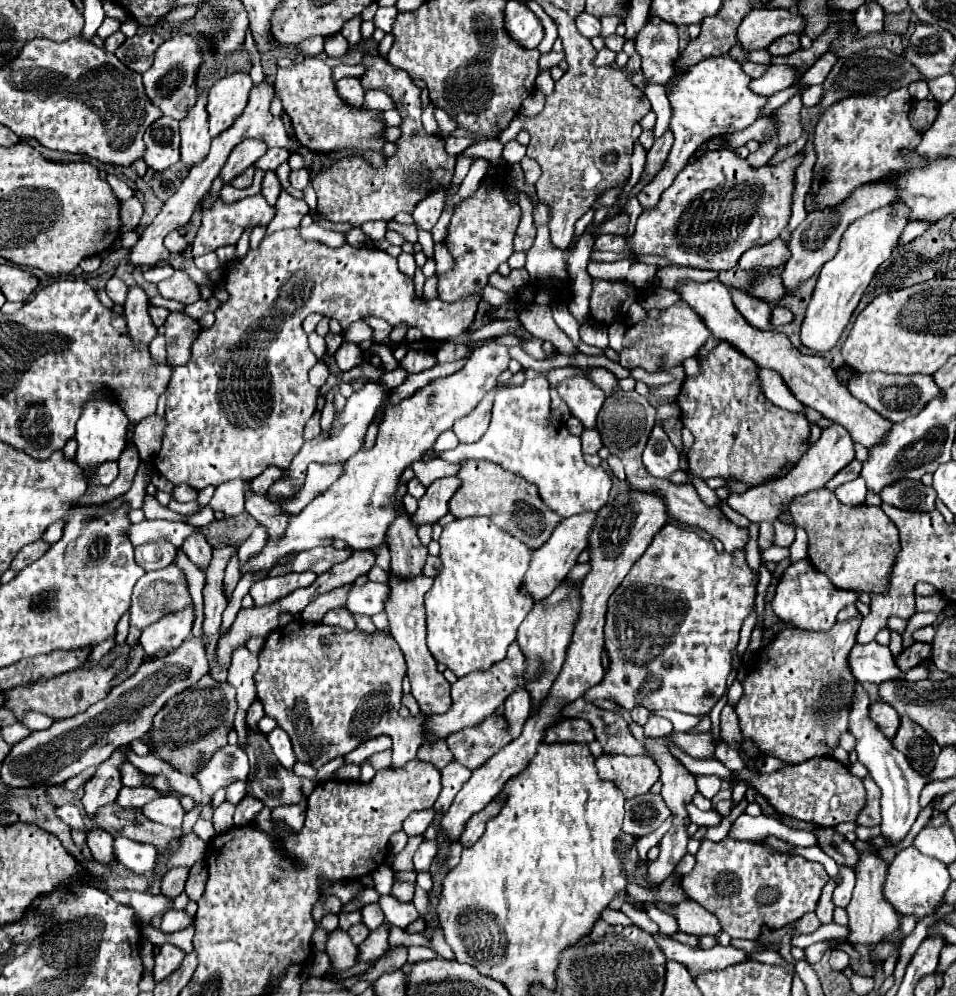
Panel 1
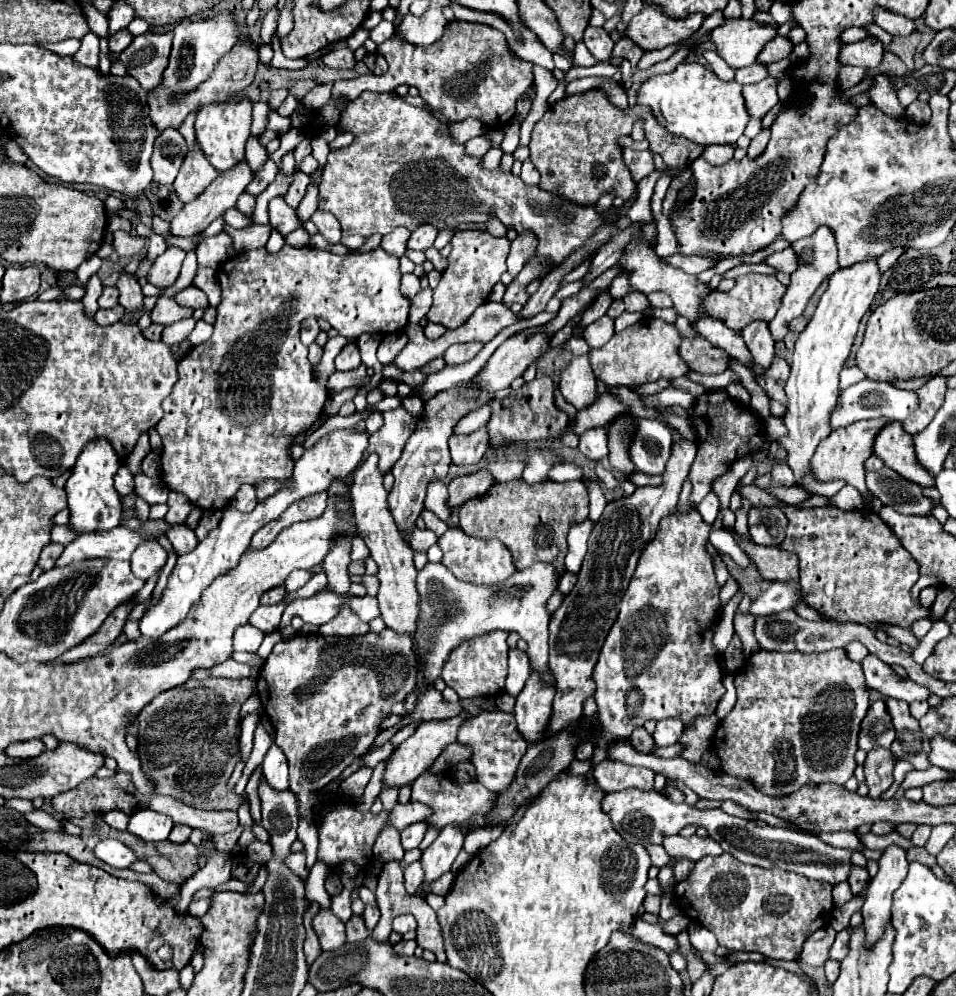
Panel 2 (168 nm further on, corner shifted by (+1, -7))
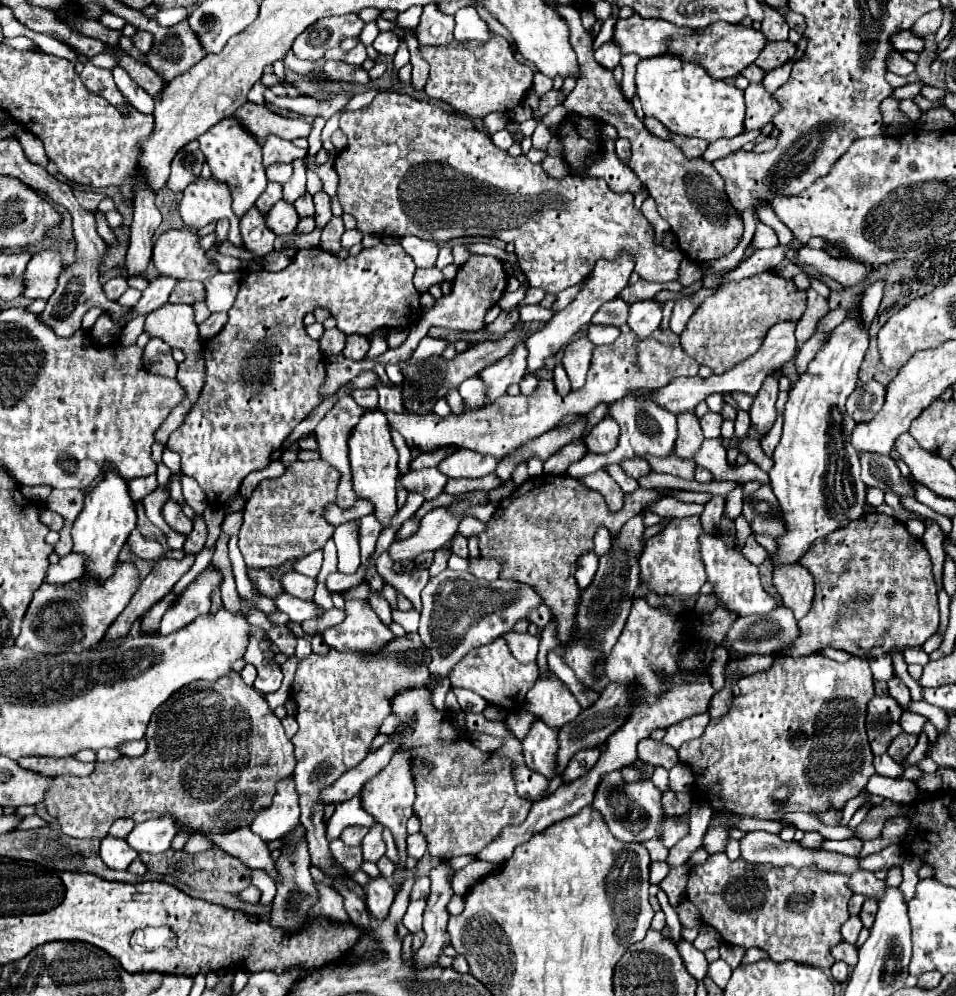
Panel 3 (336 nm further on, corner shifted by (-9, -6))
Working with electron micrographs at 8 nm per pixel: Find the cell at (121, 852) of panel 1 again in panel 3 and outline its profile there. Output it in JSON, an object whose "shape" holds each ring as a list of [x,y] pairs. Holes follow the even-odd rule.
{"shape":[[[107,836],[101,840],[101,858],[111,870],[127,870],[127,866],[137,858],[125,840]]]}

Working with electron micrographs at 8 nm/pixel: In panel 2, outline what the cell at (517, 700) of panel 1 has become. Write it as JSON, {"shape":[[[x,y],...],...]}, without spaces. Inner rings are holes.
{"shape":[[[511,649],[509,651],[509,675],[505,681],[505,693],[509,693],[511,697],[517,697],[523,691],[527,677],[529,677],[527,655],[519,649]]]}

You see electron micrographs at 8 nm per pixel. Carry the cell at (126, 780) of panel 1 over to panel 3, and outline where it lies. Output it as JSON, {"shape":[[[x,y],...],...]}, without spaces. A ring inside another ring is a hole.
{"shape":[[[21,758],[17,762],[21,768],[37,772],[41,776],[59,776],[59,774],[75,774],[85,776],[93,770],[93,762],[79,762],[77,758]]]}

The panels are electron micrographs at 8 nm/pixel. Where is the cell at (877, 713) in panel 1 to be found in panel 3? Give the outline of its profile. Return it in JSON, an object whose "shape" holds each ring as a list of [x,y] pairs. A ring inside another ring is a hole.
{"shape":[[[873,696],[867,704],[867,736],[875,756],[887,752],[891,740],[903,732],[899,718],[903,708],[891,696]]]}

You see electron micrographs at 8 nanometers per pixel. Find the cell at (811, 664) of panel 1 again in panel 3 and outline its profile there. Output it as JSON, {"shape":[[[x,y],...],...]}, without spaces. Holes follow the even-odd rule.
{"shape":[[[811,654],[807,658],[779,658],[769,672],[741,678],[737,682],[737,686],[739,686],[741,692],[739,692],[739,696],[733,696],[727,714],[721,716],[719,720],[711,720],[711,724],[707,726],[707,730],[705,730],[705,734],[701,738],[691,740],[691,742],[687,742],[687,744],[683,744],[679,748],[679,762],[687,764],[693,770],[693,776],[695,776],[691,796],[695,800],[705,800],[711,806],[711,810],[715,812],[711,816],[709,828],[707,828],[707,832],[703,836],[703,848],[707,850],[707,854],[725,852],[725,846],[729,842],[729,830],[735,828],[733,820],[727,820],[727,822],[717,820],[719,812],[731,814],[733,818],[735,816],[747,816],[747,818],[763,818],[763,820],[781,820],[787,812],[813,812],[813,814],[819,814],[819,812],[829,812],[829,810],[843,810],[843,806],[851,798],[861,794],[861,790],[865,788],[867,780],[875,774],[875,768],[873,768],[873,758],[875,756],[873,756],[873,752],[869,748],[869,740],[867,740],[867,734],[865,734],[867,702],[873,698],[873,678],[871,678],[871,670],[869,670],[867,660],[851,656],[845,664],[839,664],[839,662],[829,660],[829,658],[821,656],[821,654]]]}

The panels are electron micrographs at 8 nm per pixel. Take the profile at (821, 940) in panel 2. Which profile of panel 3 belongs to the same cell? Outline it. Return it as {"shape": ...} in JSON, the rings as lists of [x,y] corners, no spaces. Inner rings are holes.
{"shape":[[[841,942],[839,946],[835,946],[831,950],[831,954],[833,954],[833,958],[847,962],[851,968],[857,964],[857,948],[851,946],[851,944],[847,944],[847,942]]]}

